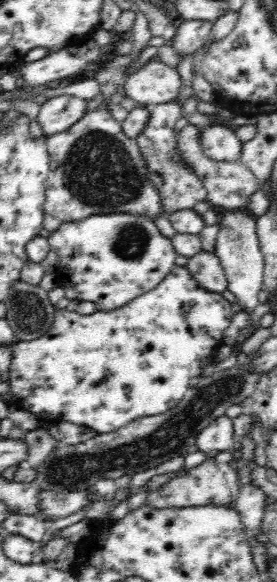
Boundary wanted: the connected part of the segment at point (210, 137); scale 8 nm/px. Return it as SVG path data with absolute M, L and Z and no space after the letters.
M211 125L202 128L199 139L206 157L218 161L240 162L242 141L227 126Z

